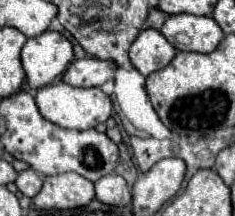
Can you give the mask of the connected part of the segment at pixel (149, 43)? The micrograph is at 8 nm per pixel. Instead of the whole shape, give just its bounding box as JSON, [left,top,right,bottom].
[129,29,177,77]

